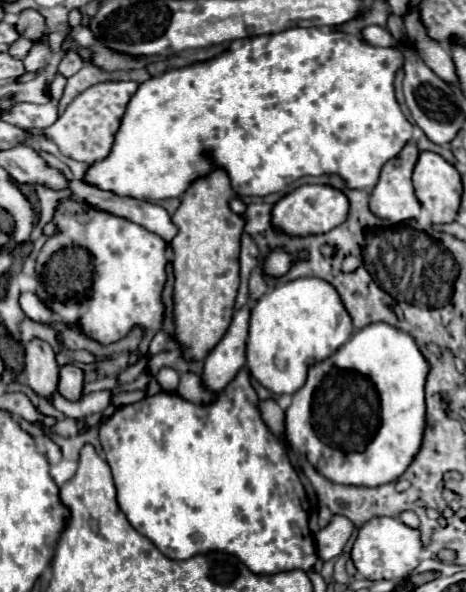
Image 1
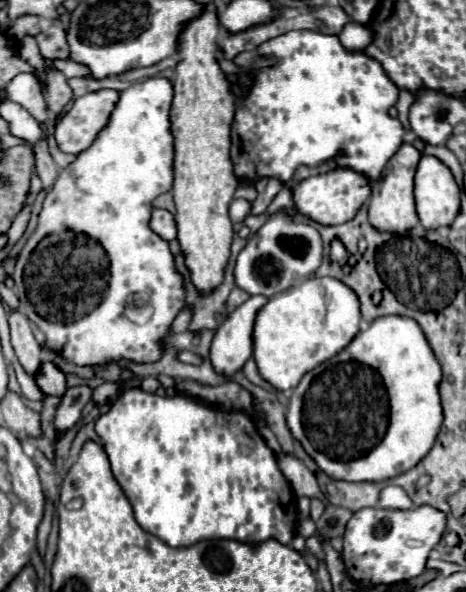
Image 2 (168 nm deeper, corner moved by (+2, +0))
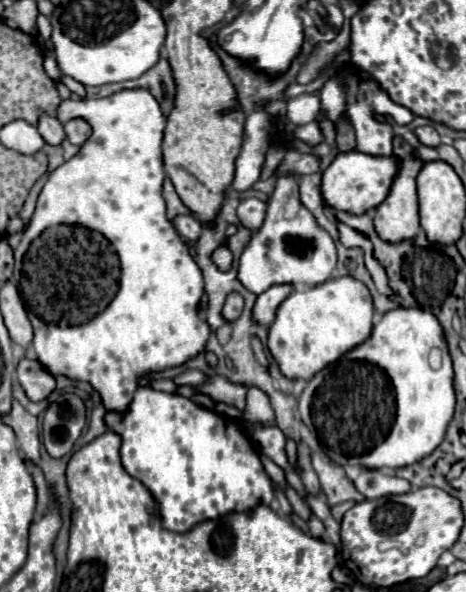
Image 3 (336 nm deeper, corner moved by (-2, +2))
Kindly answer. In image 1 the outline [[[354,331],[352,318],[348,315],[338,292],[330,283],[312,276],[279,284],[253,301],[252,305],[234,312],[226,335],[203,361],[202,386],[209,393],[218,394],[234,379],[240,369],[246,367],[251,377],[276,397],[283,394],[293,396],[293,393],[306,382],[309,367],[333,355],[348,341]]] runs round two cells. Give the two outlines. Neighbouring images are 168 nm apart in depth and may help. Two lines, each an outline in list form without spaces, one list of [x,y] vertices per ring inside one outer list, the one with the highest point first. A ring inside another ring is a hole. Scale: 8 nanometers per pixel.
[[[316,277],[279,284],[250,305],[245,366],[251,377],[275,394],[293,396],[307,380],[310,366],[333,355],[355,331],[338,292]]]
[[[250,305],[235,311],[226,335],[204,359],[201,380],[202,386],[209,393],[220,393],[238,371],[246,367],[245,349],[250,316]]]

